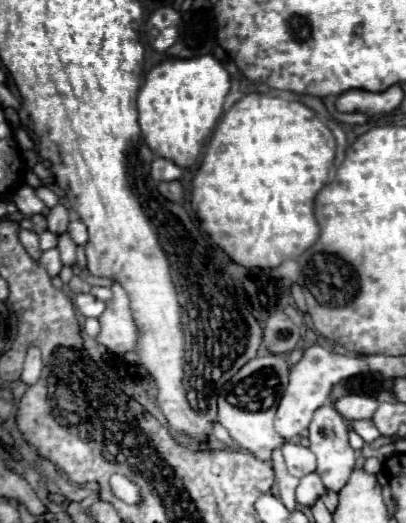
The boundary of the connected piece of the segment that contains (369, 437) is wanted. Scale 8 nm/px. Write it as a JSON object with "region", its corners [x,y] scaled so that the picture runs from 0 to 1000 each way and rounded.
{"region":[[[872,803],[867,807],[867,822],[897,841],[897,845],[921,845],[931,834],[936,834],[936,826],[931,826],[931,818],[921,815],[921,807],[916,803]]]}

